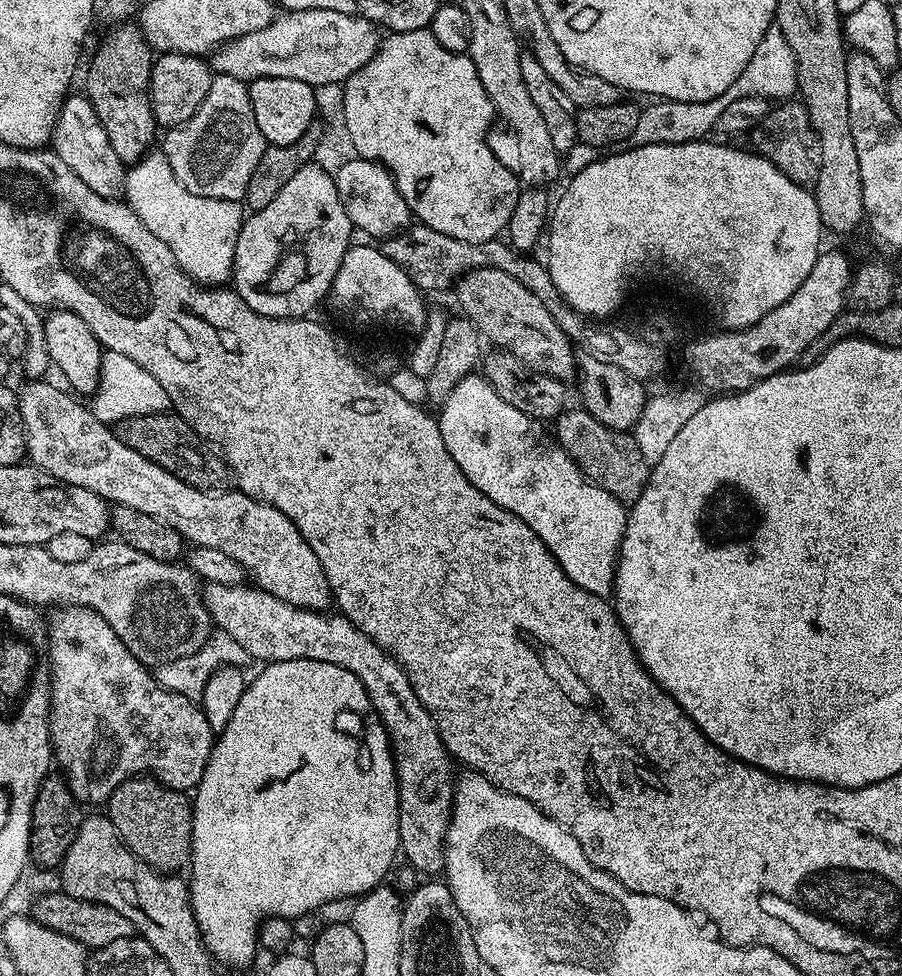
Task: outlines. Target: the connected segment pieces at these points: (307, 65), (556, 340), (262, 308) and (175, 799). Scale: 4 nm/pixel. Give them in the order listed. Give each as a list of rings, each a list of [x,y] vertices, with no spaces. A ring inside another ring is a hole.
[[[338,10],[285,11],[262,30],[221,44],[210,56],[213,73],[245,82],[258,78],[294,78],[323,89],[323,84],[343,85],[380,48],[382,32],[365,16],[338,14]]]
[[[479,268],[461,276],[454,285],[456,300],[465,317],[480,331],[481,337],[497,349],[509,352],[529,370],[555,380],[575,381],[578,376],[578,352],[571,340],[558,330],[550,310],[510,274],[497,268]]]
[[[313,162],[302,166],[302,170],[298,170],[286,186],[282,186],[274,202],[262,206],[262,210],[252,212],[245,219],[238,234],[230,277],[234,290],[244,299],[246,306],[250,306],[250,310],[275,320],[298,320],[315,313],[312,311],[332,291],[332,279],[334,274],[338,274],[338,266],[342,266],[342,258],[350,246],[348,235],[354,232],[342,206],[342,198],[338,198],[333,173],[319,168],[318,164]]]
[[[149,776],[129,777],[117,784],[106,801],[106,814],[120,840],[139,859],[161,874],[172,874],[189,863],[193,816],[189,797]]]

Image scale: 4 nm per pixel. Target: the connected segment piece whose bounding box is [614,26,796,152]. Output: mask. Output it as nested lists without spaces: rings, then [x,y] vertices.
[[[770,27],[766,34],[762,34],[762,42],[758,42],[758,50],[754,50],[754,58],[746,62],[746,70],[734,78],[734,86],[726,90],[713,100],[706,102],[678,102],[677,100],[657,99],[647,108],[641,107],[640,117],[636,129],[630,133],[622,142],[614,145],[615,151],[625,152],[638,146],[650,146],[651,144],[681,144],[691,140],[702,140],[711,133],[716,126],[718,114],[730,106],[730,102],[738,102],[738,98],[747,96],[763,96],[769,102],[784,102],[789,99],[788,91],[791,93],[796,87],[796,63],[792,60],[792,51],[788,49],[786,38],[778,27]]]

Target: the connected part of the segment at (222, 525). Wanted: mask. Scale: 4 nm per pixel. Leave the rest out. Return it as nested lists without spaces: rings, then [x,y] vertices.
[[[44,378],[28,380],[25,388],[21,387],[18,392],[26,456],[37,468],[46,469],[54,478],[70,486],[82,486],[82,490],[98,494],[109,505],[121,504],[142,510],[142,514],[150,514],[150,518],[158,518],[158,522],[166,522],[166,526],[178,530],[178,534],[195,547],[213,548],[222,550],[222,554],[230,554],[230,558],[240,563],[249,577],[256,579],[253,580],[255,587],[274,594],[274,598],[282,598],[282,602],[311,610],[324,610],[327,609],[327,604],[333,603],[332,591],[318,562],[318,556],[302,538],[298,528],[280,510],[239,490],[203,492],[182,482],[182,478],[170,474],[170,470],[142,458],[138,450],[130,450],[130,446],[123,444],[109,425],[103,424],[94,416],[91,407],[83,399],[77,398],[63,387],[55,388],[48,382]]]

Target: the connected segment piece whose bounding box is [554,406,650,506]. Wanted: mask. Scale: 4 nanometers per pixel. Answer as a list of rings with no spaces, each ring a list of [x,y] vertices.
[[[569,407],[556,417],[555,439],[593,484],[614,494],[614,498],[618,498],[625,506],[635,504],[642,490],[648,486],[650,471],[646,458],[642,458],[642,450],[638,450],[635,435],[619,432],[610,426],[602,426],[602,422],[598,422],[598,418],[584,411],[583,407],[575,407]]]

